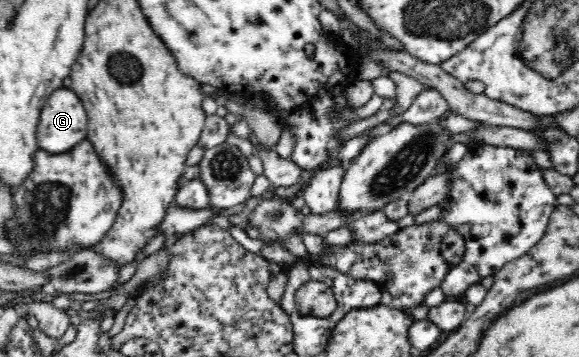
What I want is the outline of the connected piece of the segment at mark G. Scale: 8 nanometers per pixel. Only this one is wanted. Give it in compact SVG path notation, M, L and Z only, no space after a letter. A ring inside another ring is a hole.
M71 88L56 89L40 111L37 141L40 149L61 154L79 145L85 137L87 115Z

